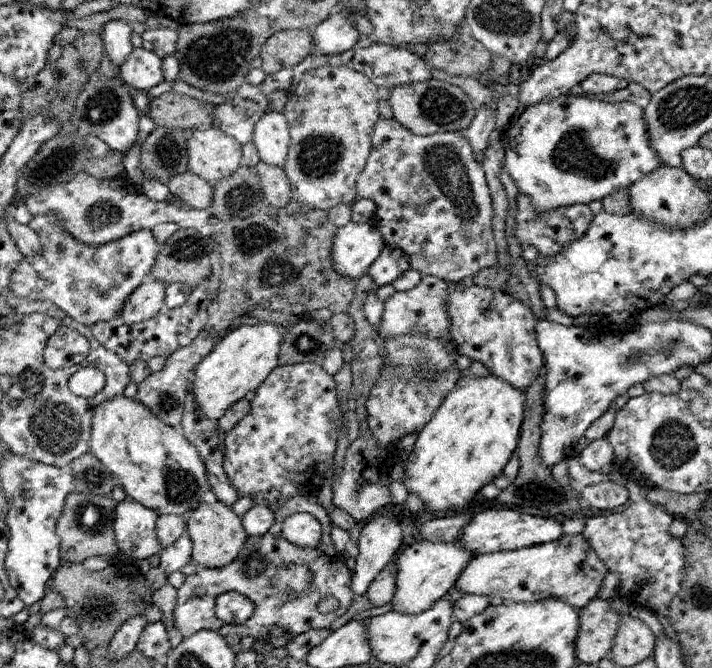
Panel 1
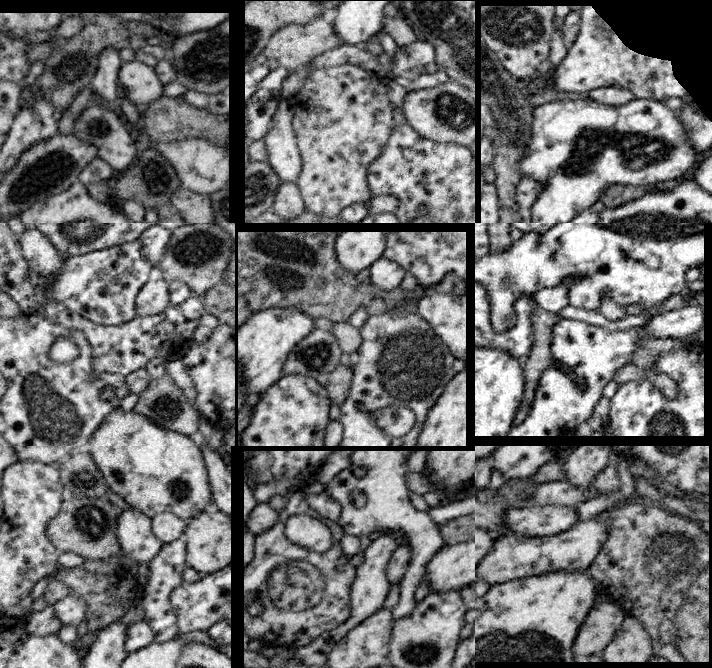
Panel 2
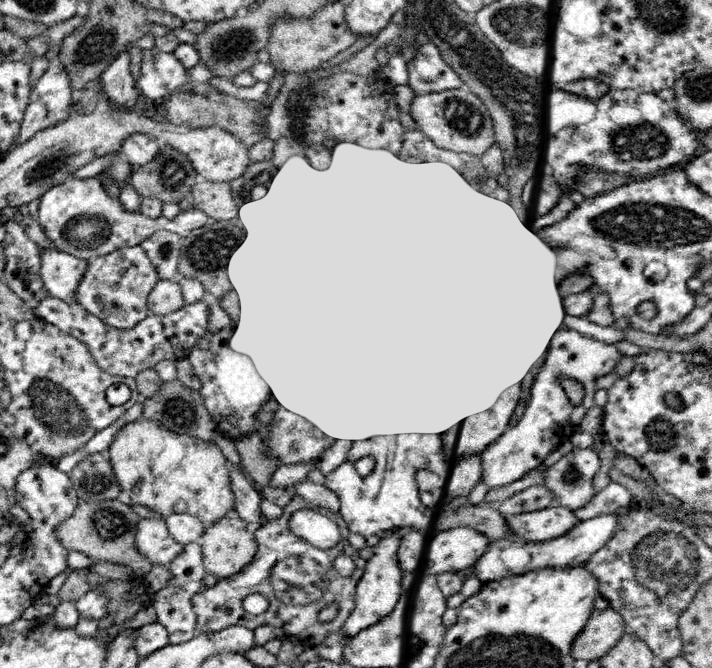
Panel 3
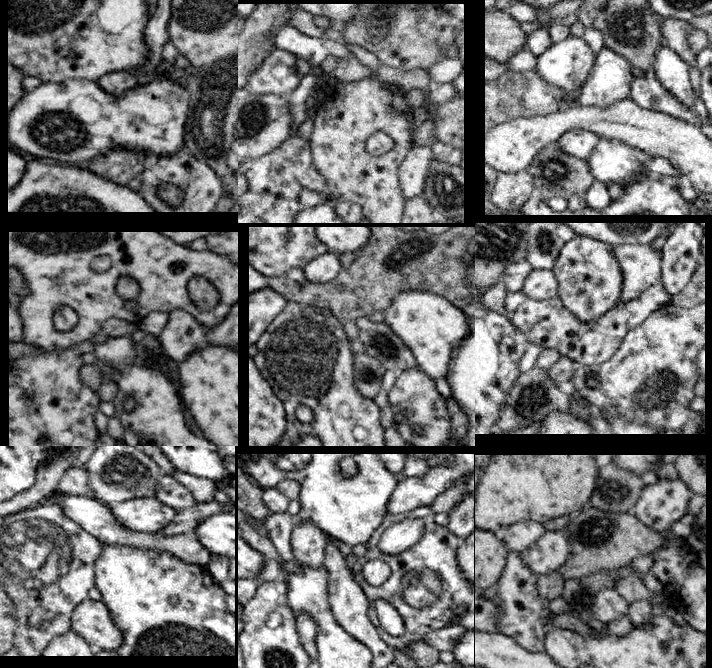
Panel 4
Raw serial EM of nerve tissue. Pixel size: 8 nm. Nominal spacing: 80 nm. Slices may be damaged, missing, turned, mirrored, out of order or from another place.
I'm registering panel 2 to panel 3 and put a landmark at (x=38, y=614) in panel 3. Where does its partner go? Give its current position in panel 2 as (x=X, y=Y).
(x=26, y=612)

